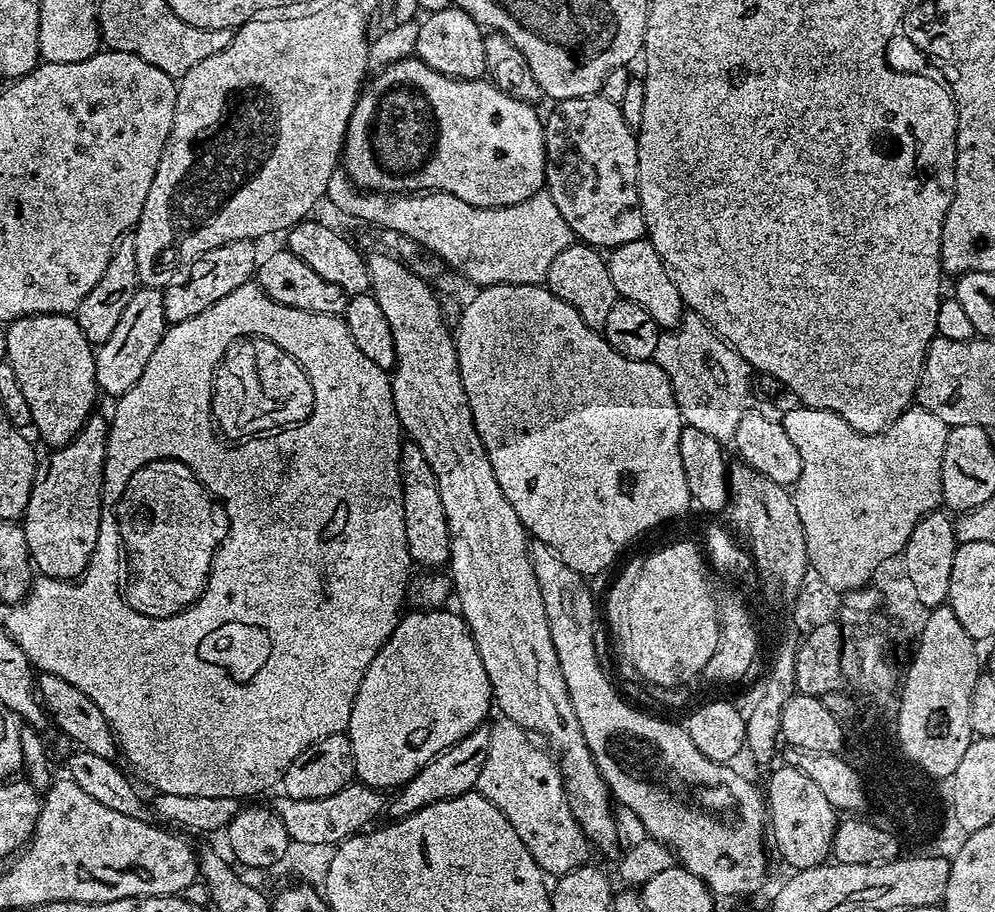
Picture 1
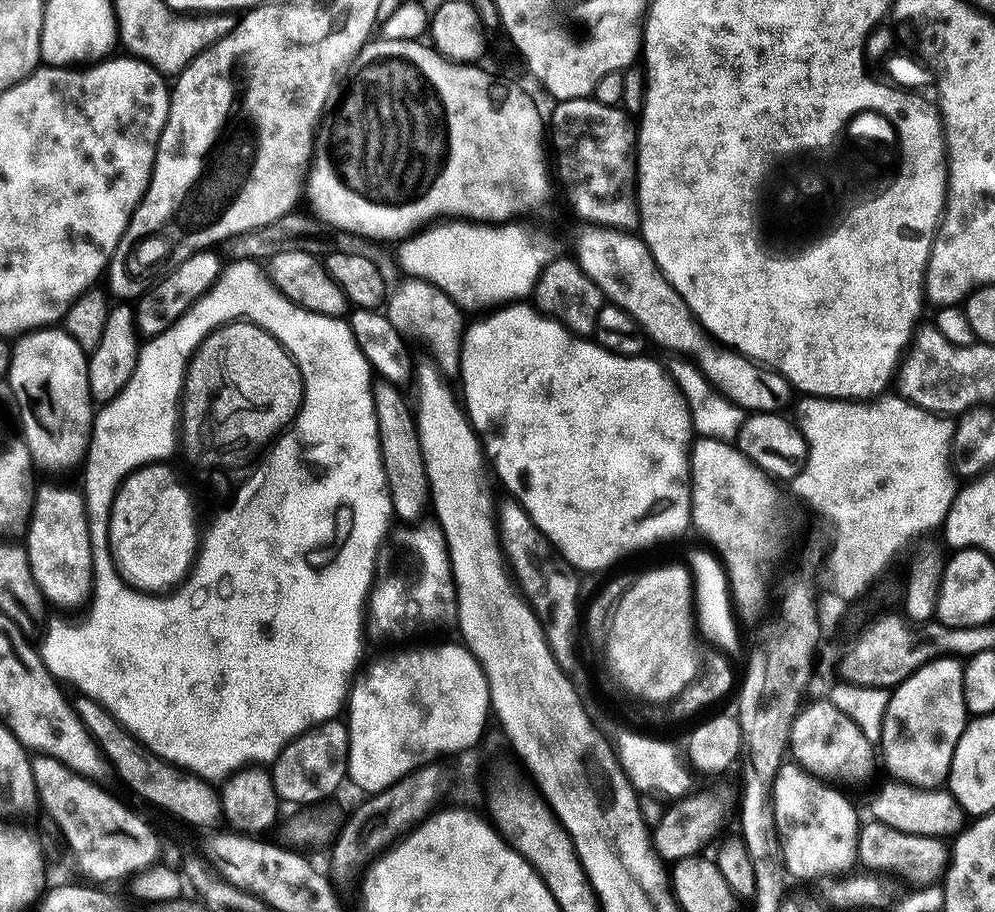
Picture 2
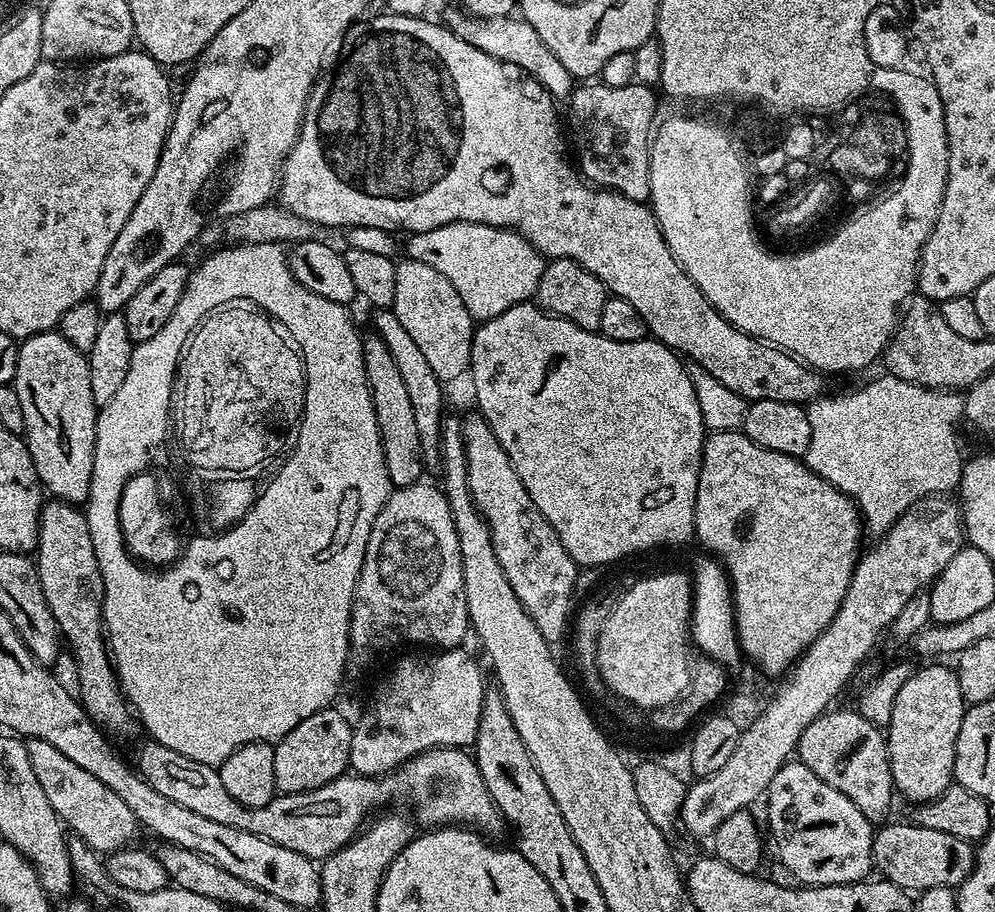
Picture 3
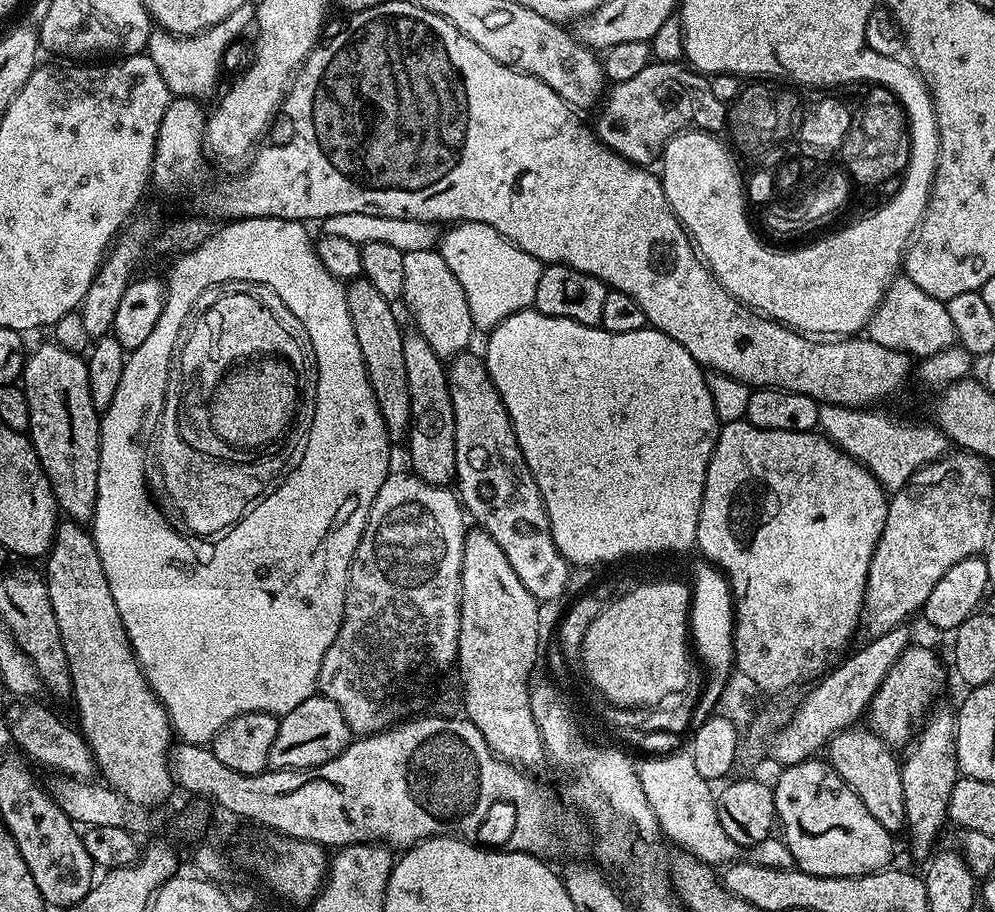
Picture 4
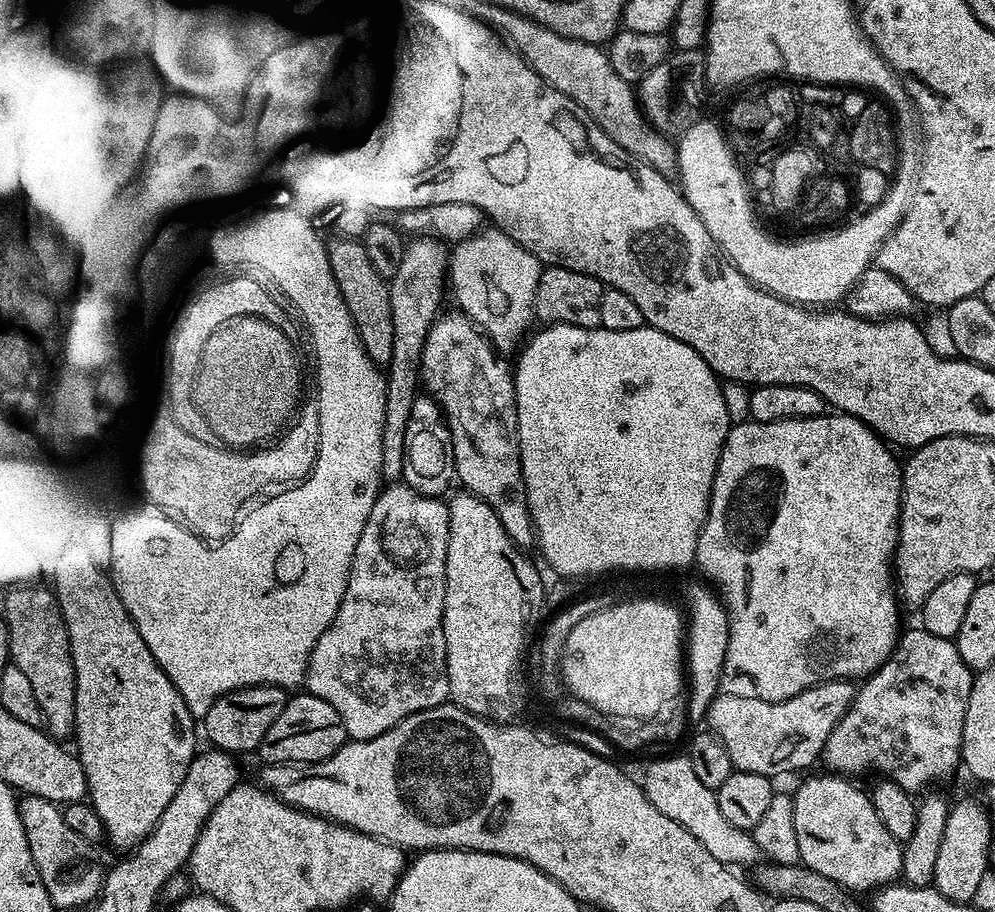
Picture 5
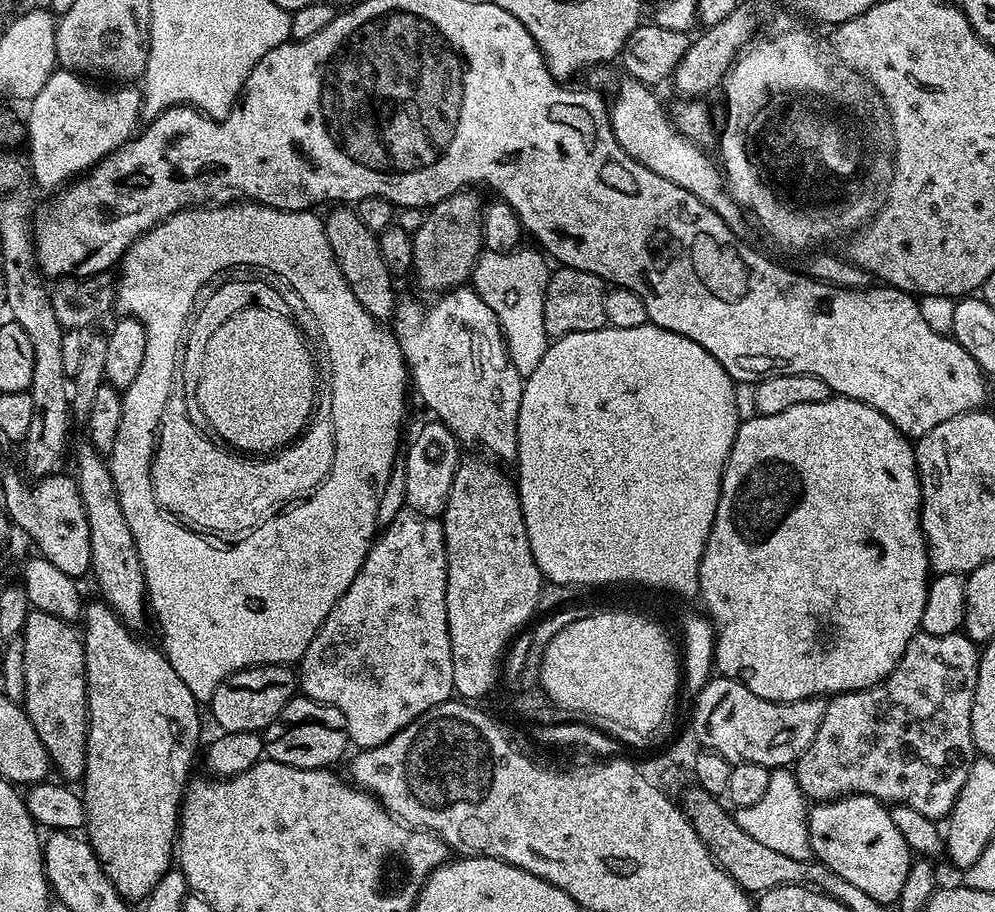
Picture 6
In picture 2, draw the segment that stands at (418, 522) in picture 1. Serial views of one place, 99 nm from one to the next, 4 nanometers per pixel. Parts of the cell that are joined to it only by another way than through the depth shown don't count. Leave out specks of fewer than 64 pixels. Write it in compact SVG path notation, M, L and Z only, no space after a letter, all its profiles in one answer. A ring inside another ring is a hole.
M383 378L377 379L372 385L382 466L386 474L392 510L397 521L418 519L423 514L424 508L426 512L430 504L426 462L422 458L422 446L416 429L414 408L413 405L410 406L404 401L400 391L397 385Z

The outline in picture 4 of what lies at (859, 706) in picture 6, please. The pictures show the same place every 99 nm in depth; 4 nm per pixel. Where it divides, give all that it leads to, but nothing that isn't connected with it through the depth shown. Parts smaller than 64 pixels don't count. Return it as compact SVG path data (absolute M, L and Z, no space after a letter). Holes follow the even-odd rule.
M909 646L890 666L872 701L868 703L867 727L893 750L903 749L911 741L914 729L929 715L928 707L935 702L936 695L948 680L943 662L930 649L916 647Z

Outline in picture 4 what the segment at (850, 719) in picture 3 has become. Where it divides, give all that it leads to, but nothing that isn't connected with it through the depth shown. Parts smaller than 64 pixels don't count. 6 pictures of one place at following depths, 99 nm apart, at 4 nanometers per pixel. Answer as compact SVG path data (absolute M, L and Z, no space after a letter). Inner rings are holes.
M853 726L836 733L826 745L826 759L844 779L846 786L850 786L850 790L862 798L862 806L874 814L878 826L893 834L905 827L906 806L902 802L900 760L897 753L882 742L880 736L873 734L871 728Z

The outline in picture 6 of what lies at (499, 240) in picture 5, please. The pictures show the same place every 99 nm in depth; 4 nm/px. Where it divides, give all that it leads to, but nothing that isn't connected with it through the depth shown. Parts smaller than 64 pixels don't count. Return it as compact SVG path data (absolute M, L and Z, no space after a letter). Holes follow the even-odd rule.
M524 247L485 251L477 259L470 284L476 289L482 302L486 302L486 306L490 306L490 310L495 314L505 341L510 345L512 364L521 377L526 378L531 372L538 370L538 362L542 362L550 343L544 321L544 295L550 267L548 268L549 261L543 251L535 247Z

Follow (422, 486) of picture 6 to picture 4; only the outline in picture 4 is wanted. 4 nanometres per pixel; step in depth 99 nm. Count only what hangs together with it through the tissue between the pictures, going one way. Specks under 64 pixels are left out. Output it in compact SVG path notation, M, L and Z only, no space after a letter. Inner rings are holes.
M416 330L405 335L404 361L412 410L419 414L413 419L406 436L408 456L412 459L411 471L428 484L451 485L456 474L456 423L445 361ZM420 412L424 413L420 416Z

